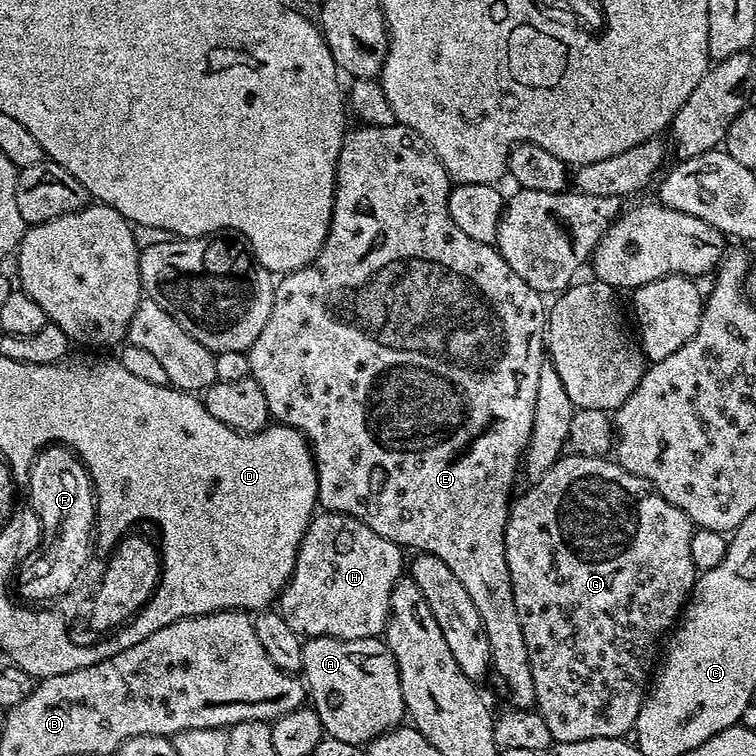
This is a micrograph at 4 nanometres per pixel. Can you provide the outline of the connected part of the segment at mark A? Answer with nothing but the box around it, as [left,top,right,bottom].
[302,636,405,746]

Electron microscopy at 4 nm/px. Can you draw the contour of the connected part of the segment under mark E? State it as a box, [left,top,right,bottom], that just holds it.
[247,123,546,710]

